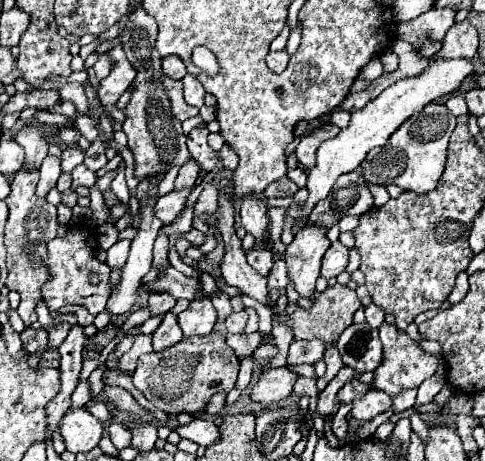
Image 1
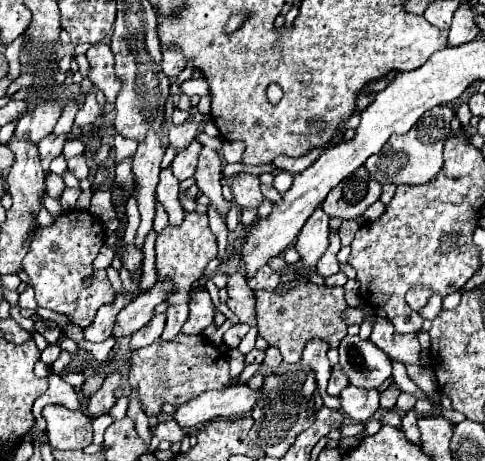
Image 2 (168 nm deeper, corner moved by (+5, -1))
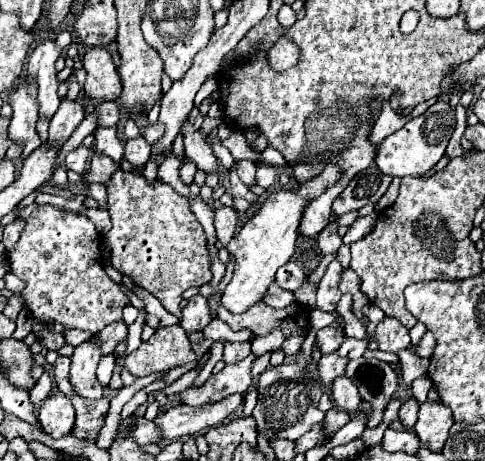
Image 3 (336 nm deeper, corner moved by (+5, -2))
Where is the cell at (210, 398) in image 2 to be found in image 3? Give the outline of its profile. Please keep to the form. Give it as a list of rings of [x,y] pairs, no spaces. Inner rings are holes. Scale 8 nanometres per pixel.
[[[234,393],[224,397],[218,403],[204,405],[204,407],[190,407],[190,405],[176,405],[164,413],[160,413],[154,421],[162,429],[162,437],[172,441],[178,437],[188,437],[194,433],[202,433],[212,425],[222,423],[230,413],[234,413],[242,405],[244,397]]]

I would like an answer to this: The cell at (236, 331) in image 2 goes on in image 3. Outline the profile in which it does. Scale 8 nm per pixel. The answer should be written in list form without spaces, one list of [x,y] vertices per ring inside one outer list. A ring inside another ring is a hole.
[[[228,341],[224,347],[224,363],[236,363],[242,361],[250,355],[250,341],[242,341],[242,343],[232,343]]]

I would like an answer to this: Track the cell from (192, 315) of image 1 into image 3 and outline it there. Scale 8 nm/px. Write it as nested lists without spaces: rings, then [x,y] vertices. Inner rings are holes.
[[[194,295],[188,301],[188,305],[182,309],[180,325],[184,327],[186,333],[194,333],[194,331],[202,331],[210,321],[212,321],[212,313],[208,307],[208,299],[202,295]]]

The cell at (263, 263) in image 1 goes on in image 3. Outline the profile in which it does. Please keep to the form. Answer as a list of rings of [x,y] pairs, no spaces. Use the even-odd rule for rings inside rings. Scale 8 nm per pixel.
[[[272,283],[272,285],[268,287],[268,291],[266,291],[266,295],[262,297],[262,301],[264,301],[266,305],[270,305],[270,307],[280,309],[280,307],[286,307],[288,303],[292,303],[292,301],[296,301],[296,299],[294,299],[292,291],[284,291],[284,289],[280,289],[276,283]]]

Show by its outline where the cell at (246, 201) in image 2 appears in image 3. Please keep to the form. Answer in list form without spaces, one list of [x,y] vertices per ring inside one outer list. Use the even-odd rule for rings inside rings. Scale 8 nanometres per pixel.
[[[238,161],[236,163],[236,171],[238,171],[238,177],[242,179],[242,183],[246,187],[254,187],[256,185],[256,163],[252,161]]]

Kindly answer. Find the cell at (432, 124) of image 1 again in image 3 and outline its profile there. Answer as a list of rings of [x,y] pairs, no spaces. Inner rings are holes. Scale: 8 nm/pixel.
[[[438,101],[422,115],[410,119],[402,129],[398,129],[396,133],[388,135],[382,143],[378,143],[374,163],[382,173],[390,177],[422,177],[442,159],[446,145],[450,141],[450,135],[454,131],[454,125],[456,125],[454,111],[446,101]]]

